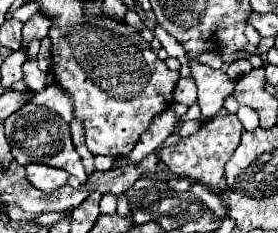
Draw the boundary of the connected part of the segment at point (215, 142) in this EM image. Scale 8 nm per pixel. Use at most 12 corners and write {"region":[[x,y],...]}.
{"region":[[215,114],[159,150],[179,176],[219,186],[243,126]]}

